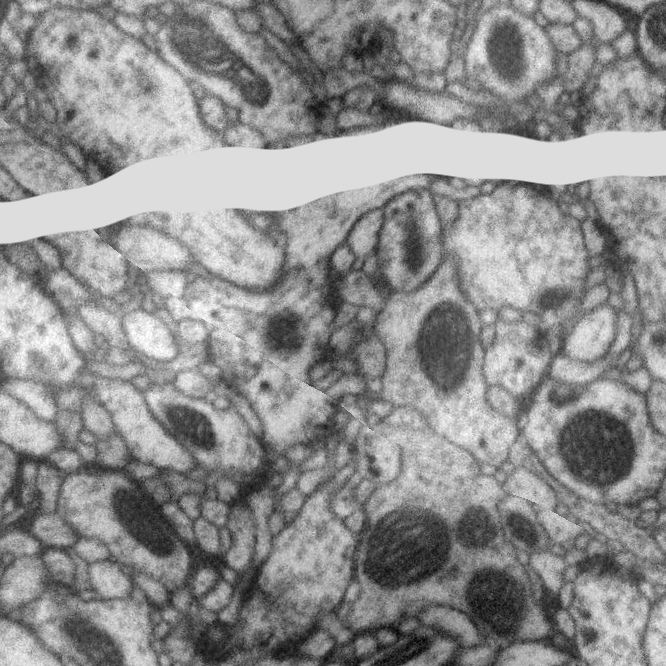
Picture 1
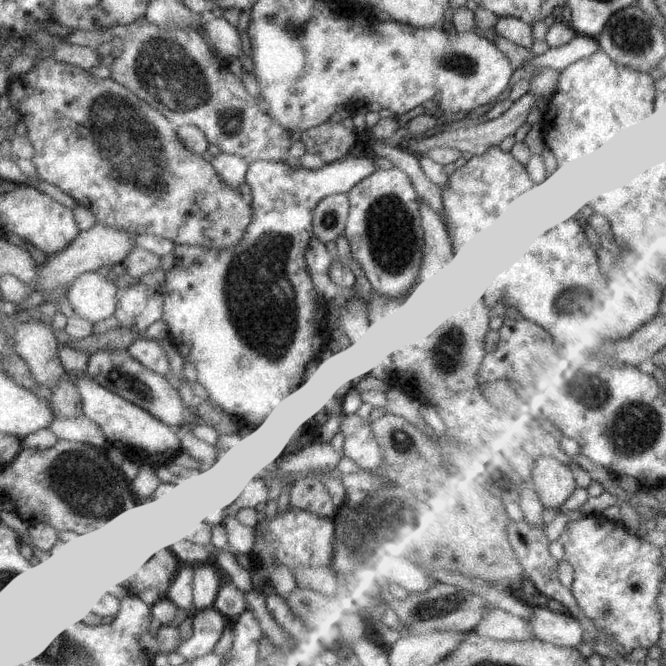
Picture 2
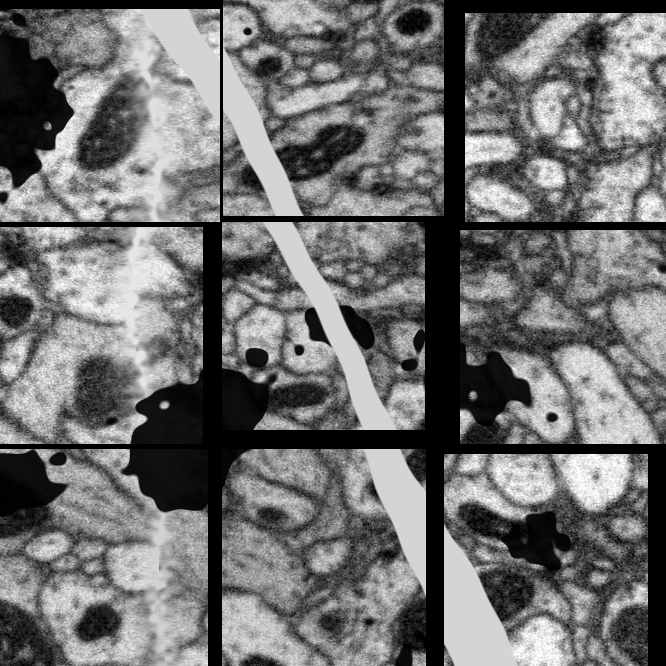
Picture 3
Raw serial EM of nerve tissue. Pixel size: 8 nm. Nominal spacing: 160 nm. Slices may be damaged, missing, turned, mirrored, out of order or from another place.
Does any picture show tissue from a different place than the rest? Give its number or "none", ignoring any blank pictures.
3

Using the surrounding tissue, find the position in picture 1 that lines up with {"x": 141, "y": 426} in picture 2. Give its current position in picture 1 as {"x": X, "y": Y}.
{"x": 181, "y": 452}

